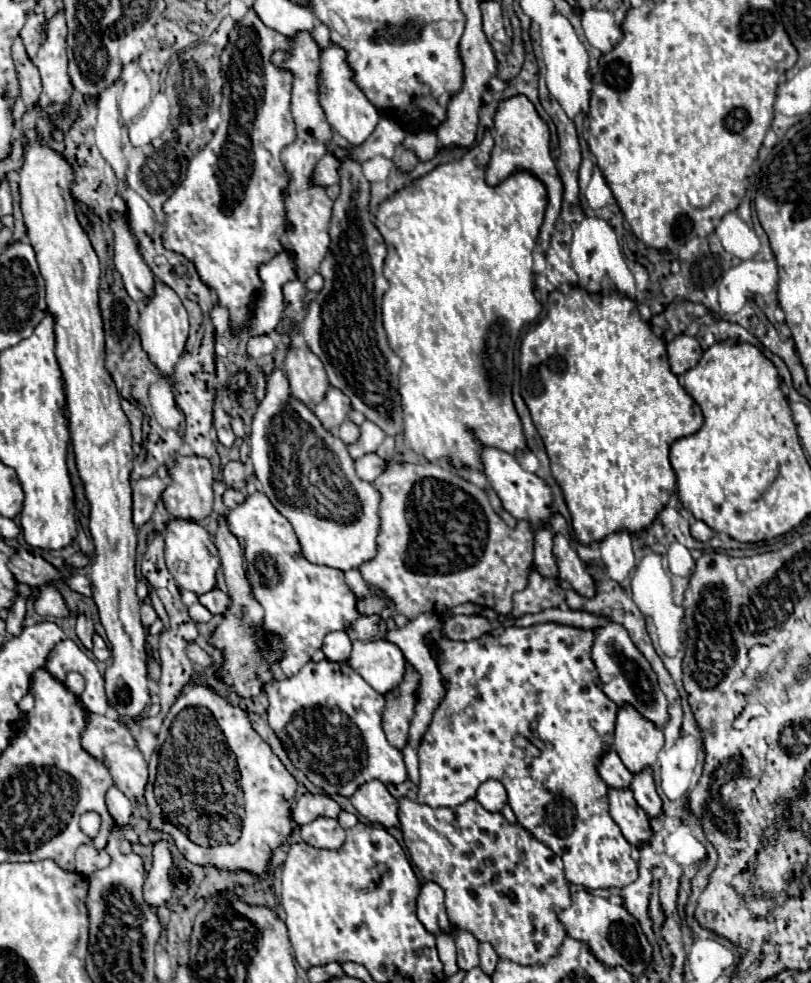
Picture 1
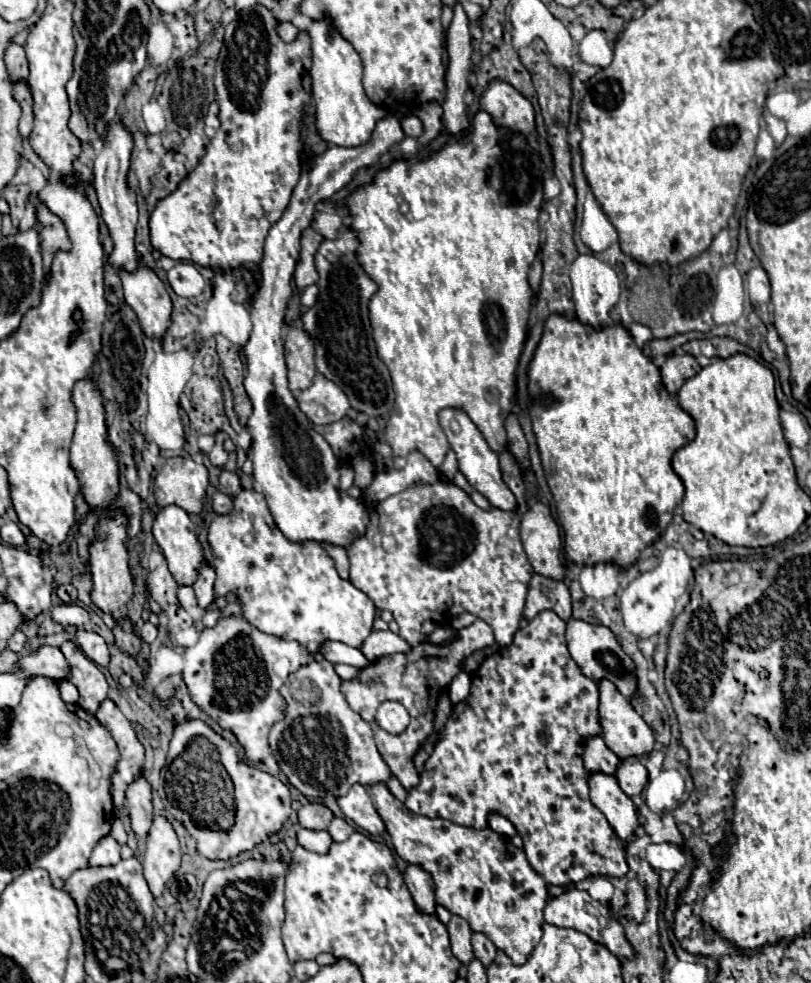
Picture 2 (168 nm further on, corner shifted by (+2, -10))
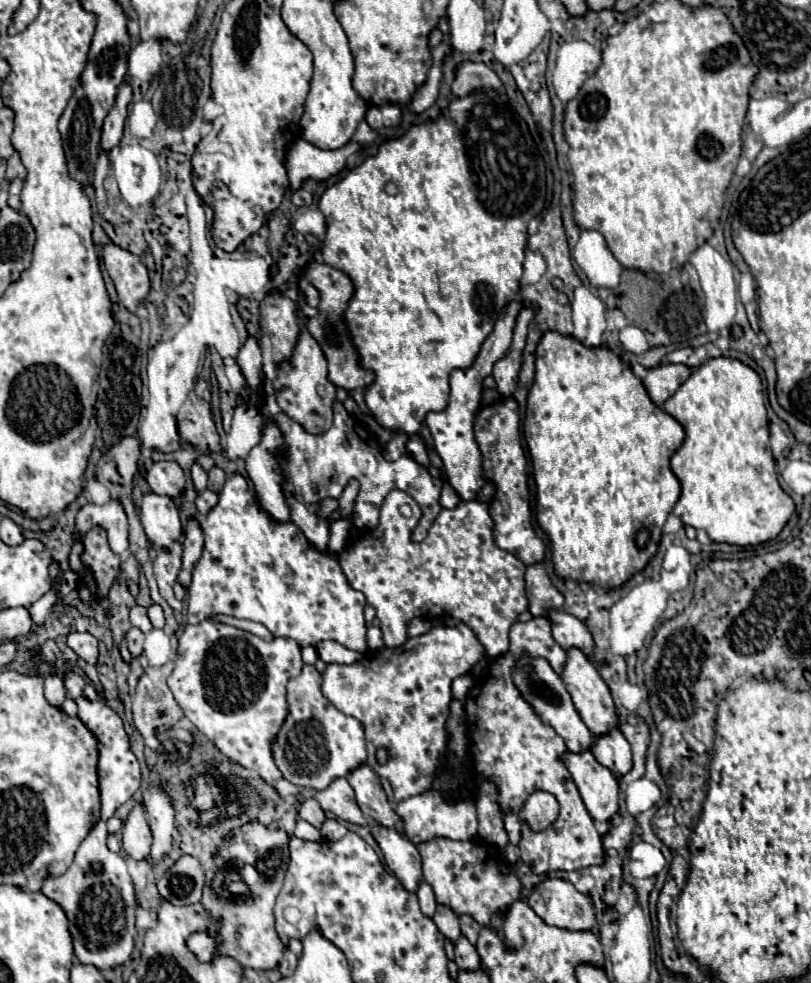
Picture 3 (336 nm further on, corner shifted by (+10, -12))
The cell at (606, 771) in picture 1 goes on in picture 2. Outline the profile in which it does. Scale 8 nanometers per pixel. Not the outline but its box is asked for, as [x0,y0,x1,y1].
[582,736,620,774]

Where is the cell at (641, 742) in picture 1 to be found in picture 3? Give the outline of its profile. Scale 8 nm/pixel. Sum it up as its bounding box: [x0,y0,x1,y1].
[562,648,618,736]

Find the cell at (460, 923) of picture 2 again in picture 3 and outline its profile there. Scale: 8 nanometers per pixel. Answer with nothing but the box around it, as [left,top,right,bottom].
[434,904,460,942]

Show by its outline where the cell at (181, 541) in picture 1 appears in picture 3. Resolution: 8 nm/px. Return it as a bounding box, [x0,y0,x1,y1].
[140,492,182,548]

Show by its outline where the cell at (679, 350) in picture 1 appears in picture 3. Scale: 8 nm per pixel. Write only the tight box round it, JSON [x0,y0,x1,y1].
[642,364,692,406]

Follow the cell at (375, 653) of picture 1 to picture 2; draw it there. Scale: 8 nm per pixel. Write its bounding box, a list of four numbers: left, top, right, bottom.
[334,664,362,680]

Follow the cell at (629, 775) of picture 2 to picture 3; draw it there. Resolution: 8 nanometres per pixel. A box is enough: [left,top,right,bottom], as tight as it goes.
[590,730,632,778]

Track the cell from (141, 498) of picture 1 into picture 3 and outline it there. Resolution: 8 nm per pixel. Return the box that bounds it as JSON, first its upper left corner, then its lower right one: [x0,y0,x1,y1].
[76,502,128,554]

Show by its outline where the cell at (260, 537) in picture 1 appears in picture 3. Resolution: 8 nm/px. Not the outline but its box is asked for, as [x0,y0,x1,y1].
[186,474,368,654]

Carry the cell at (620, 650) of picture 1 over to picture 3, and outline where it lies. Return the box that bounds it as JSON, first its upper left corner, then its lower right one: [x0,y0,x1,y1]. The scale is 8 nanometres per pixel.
[546,610,594,658]

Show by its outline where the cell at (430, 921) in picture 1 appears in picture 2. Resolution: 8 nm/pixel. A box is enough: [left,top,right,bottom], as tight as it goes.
[404,866,436,914]

